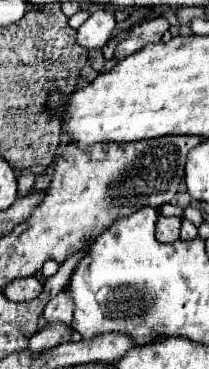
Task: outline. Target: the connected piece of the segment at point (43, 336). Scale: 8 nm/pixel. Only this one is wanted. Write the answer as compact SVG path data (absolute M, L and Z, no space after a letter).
M57 324L45 326L45 328L41 328L41 330L29 340L29 350L31 350L31 352L49 350L49 346L53 346L53 344L51 344L51 338L59 338L59 334L69 334L69 332L71 332L69 326L57 326Z

